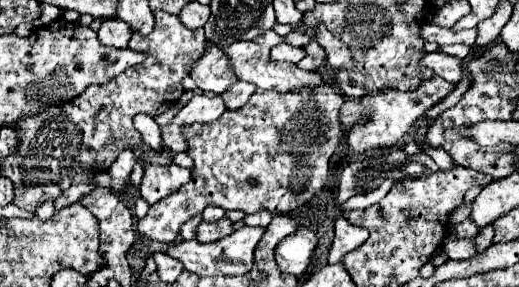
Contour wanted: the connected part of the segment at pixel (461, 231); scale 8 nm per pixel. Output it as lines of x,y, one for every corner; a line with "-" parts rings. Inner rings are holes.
471,217
466,218
464,221
454,226
457,238
475,238
480,231
480,228
477,227

